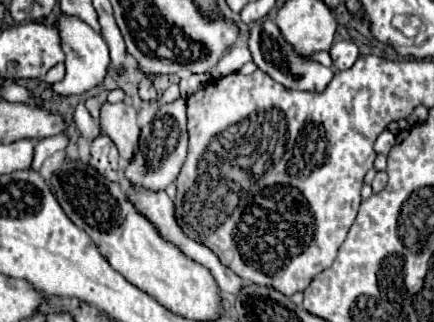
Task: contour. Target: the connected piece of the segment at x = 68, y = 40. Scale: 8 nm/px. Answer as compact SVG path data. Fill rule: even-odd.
M60 16L60 20L56 22L58 30L62 32L62 48L66 52L66 76L62 82L54 84L52 90L56 94L84 94L92 88L96 88L98 84L104 82L106 74L108 74L108 66L110 66L110 56L108 56L108 48L106 42L102 40L102 36L98 32L94 32L88 24L82 24L80 20L74 20L72 16Z

